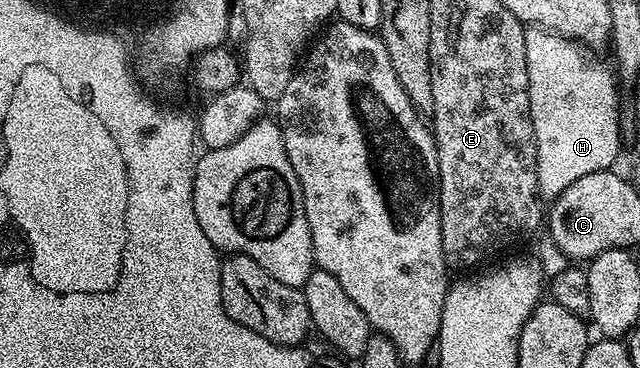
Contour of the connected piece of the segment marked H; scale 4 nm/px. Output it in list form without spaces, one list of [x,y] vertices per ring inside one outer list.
[[[538,26],[525,29],[525,60],[529,72],[529,104],[533,132],[537,144],[537,180],[539,193],[544,199],[553,200],[569,184],[589,176],[589,172],[610,170],[619,158],[619,92],[621,86],[616,71],[603,62],[594,62],[588,51],[570,38],[562,38]]]

